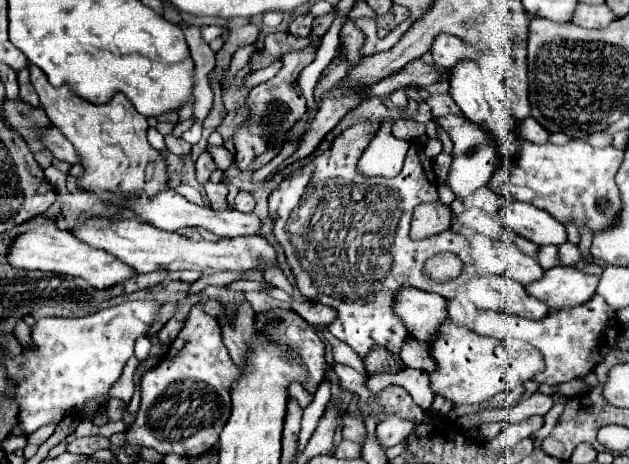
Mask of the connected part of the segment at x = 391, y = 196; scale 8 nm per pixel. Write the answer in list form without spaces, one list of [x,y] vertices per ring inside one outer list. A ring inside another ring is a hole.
[[[375,120],[359,122],[347,128],[343,134],[339,134],[331,142],[331,148],[327,152],[313,158],[313,162],[317,164],[319,162],[333,164],[331,170],[327,170],[331,174],[329,176],[323,174],[325,180],[353,184],[357,190],[365,190],[371,196],[367,198],[369,202],[363,198],[365,210],[359,220],[337,222],[341,224],[341,236],[345,238],[335,238],[337,242],[335,256],[319,256],[319,220],[309,220],[309,206],[305,212],[297,212],[299,218],[297,222],[275,222],[273,234],[287,256],[299,292],[313,302],[337,308],[339,318],[329,326],[333,336],[347,342],[361,358],[365,358],[365,354],[373,344],[387,346],[395,354],[395,358],[399,358],[399,348],[407,332],[401,320],[391,310],[393,292],[403,284],[411,284],[429,292],[437,292],[445,298],[453,298],[455,288],[463,286],[469,278],[473,278],[477,274],[477,268],[473,266],[467,254],[465,238],[459,234],[425,240],[413,240],[409,236],[413,208],[421,202],[437,200],[437,178],[433,174],[433,160],[423,154],[423,148],[417,142],[409,142],[411,146],[405,156],[403,170],[395,178],[361,176],[357,172],[357,160],[361,158],[363,150],[369,146],[373,136],[379,132],[379,128],[381,124]],[[439,252],[453,252],[461,258],[463,262],[461,276],[447,282],[435,282],[425,276],[425,262]]]

